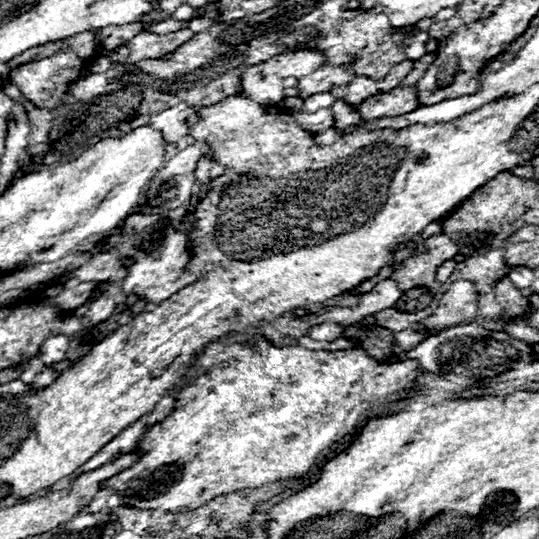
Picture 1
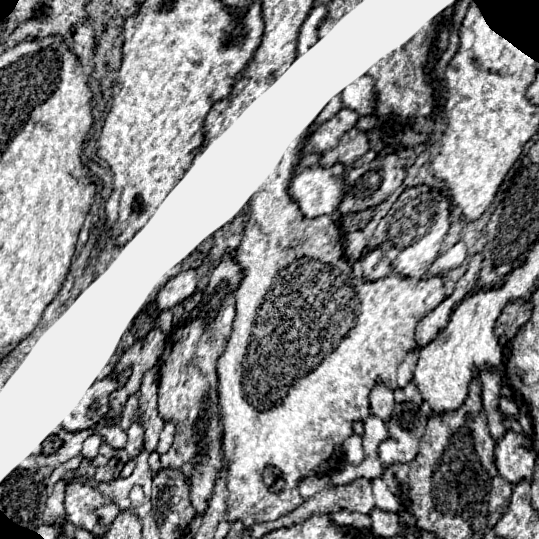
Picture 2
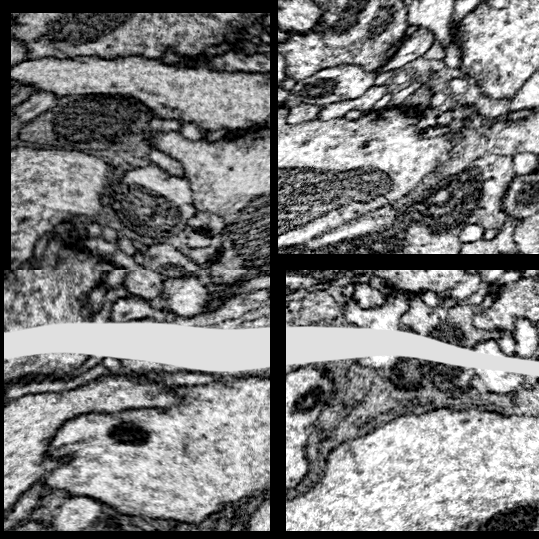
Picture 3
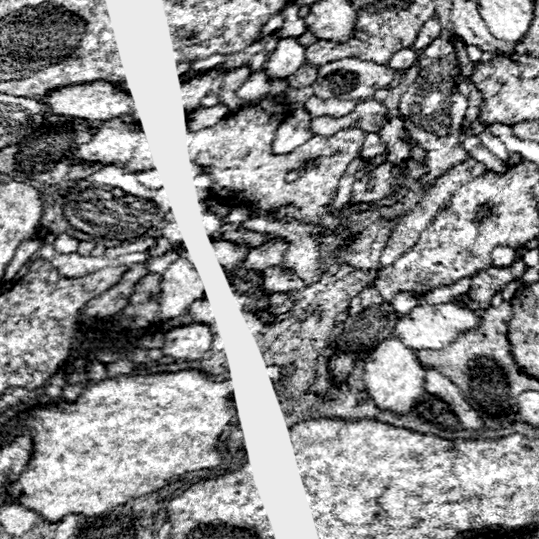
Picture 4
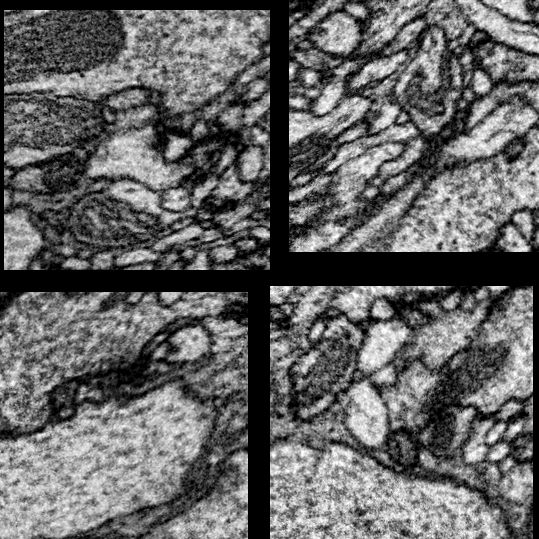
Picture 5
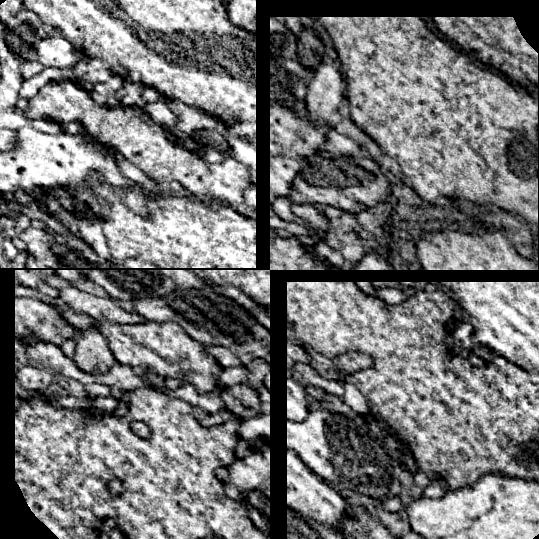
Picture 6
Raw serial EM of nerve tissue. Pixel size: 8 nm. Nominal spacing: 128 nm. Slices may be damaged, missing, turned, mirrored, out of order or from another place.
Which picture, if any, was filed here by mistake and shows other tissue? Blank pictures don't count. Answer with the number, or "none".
none

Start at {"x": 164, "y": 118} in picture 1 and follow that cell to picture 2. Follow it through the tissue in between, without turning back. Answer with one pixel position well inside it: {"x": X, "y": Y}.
{"x": 452, "y": 257}

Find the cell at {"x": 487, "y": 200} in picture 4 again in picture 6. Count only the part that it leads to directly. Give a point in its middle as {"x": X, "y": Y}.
{"x": 146, "y": 143}

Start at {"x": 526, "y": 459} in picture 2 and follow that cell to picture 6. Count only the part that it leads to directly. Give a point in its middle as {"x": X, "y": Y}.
{"x": 93, "y": 352}

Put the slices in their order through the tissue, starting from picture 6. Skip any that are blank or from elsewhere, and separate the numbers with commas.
6, 5, 4, 3, 2, 1

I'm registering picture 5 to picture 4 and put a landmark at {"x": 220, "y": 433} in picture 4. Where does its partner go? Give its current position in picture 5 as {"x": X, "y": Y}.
{"x": 216, "y": 445}

